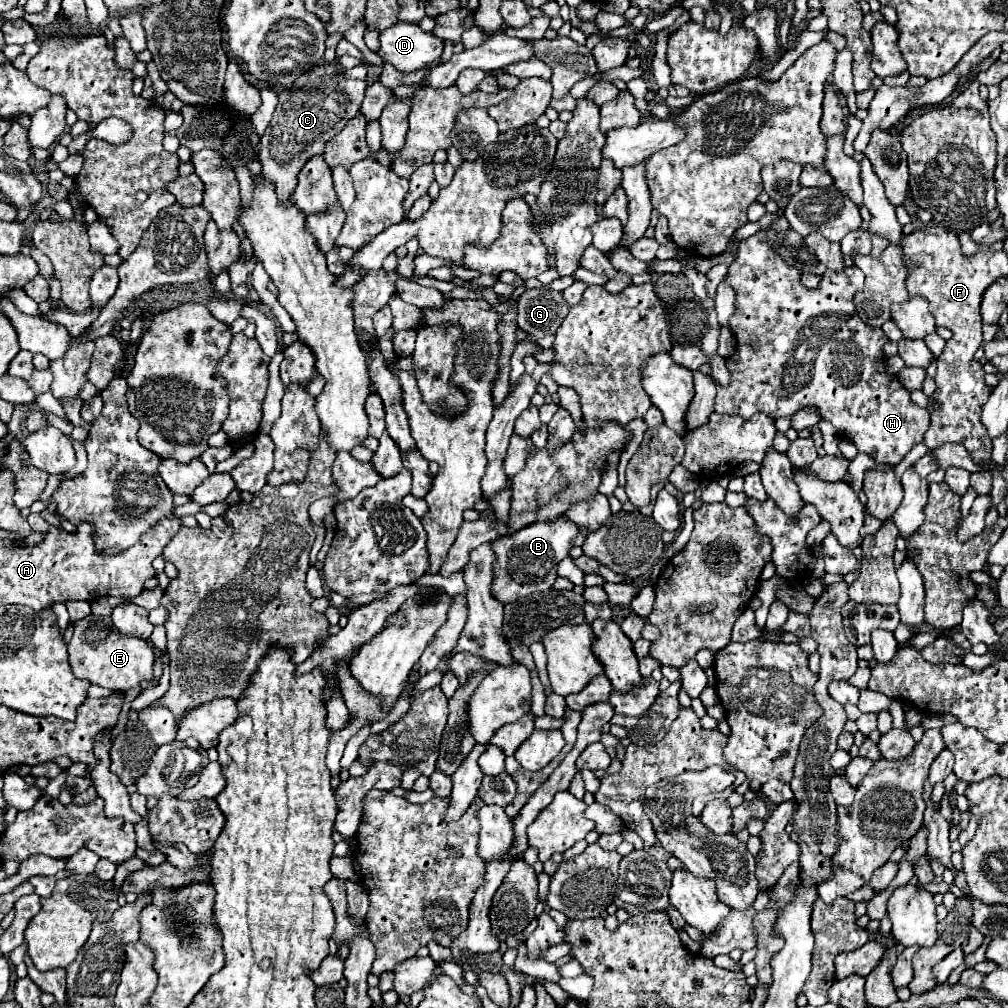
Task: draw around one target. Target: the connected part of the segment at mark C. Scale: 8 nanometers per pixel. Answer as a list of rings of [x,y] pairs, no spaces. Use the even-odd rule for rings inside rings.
[[[338,63],[316,65],[308,73],[300,75],[292,87],[286,87],[278,97],[278,107],[274,117],[260,139],[260,163],[262,175],[276,183],[276,195],[286,201],[296,187],[298,173],[308,161],[308,157],[322,153],[324,145],[332,141],[344,123],[348,123],[356,113],[360,113],[360,103],[364,99],[364,81],[346,79],[346,69]],[[292,157],[292,161],[290,161]]]

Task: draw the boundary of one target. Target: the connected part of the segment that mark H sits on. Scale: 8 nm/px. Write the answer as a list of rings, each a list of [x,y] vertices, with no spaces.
[[[780,217],[770,229],[760,231],[760,233],[752,235],[750,239],[740,241],[736,263],[728,269],[728,275],[724,277],[724,281],[726,281],[728,285],[732,285],[734,291],[736,291],[736,315],[730,317],[730,331],[732,331],[732,335],[734,335],[734,339],[736,339],[736,351],[726,359],[726,365],[728,365],[728,371],[730,371],[730,385],[728,385],[728,387],[722,387],[722,385],[716,383],[718,395],[716,395],[716,399],[714,399],[714,411],[716,411],[716,413],[724,413],[724,415],[736,415],[736,413],[738,413],[738,415],[744,417],[744,419],[750,419],[750,415],[752,415],[754,411],[760,411],[760,413],[768,413],[768,417],[772,417],[772,419],[780,419],[780,417],[792,417],[798,409],[802,409],[802,407],[812,407],[812,405],[814,405],[814,407],[818,409],[818,413],[822,415],[822,419],[826,419],[826,421],[830,421],[830,423],[834,425],[838,437],[850,439],[850,441],[856,445],[856,449],[858,449],[860,453],[870,455],[870,457],[872,457],[874,461],[878,461],[878,463],[898,465],[898,463],[906,457],[906,453],[908,453],[916,443],[922,441],[926,429],[930,427],[930,413],[928,413],[926,409],[922,409],[922,407],[918,407],[918,405],[912,403],[910,393],[902,387],[897,376],[888,375],[888,373],[886,373],[886,369],[884,369],[884,355],[882,355],[882,345],[886,343],[886,337],[884,337],[882,329],[872,329],[872,327],[864,325],[864,321],[862,321],[862,319],[856,315],[856,311],[854,311],[852,297],[854,297],[854,293],[856,293],[858,289],[864,287],[864,273],[862,273],[858,267],[844,267],[840,273],[836,273],[836,271],[824,273],[824,275],[822,275],[822,281],[820,281],[820,285],[818,285],[818,289],[806,289],[806,287],[800,283],[800,271],[794,269],[794,267],[790,267],[790,265],[786,265],[786,261],[784,261],[780,255],[776,255],[776,253],[772,251],[772,243],[774,243],[774,241],[768,241],[768,239],[774,239],[774,235],[770,235],[770,233],[786,231],[788,227],[790,227],[790,225],[788,225],[786,217]]]

